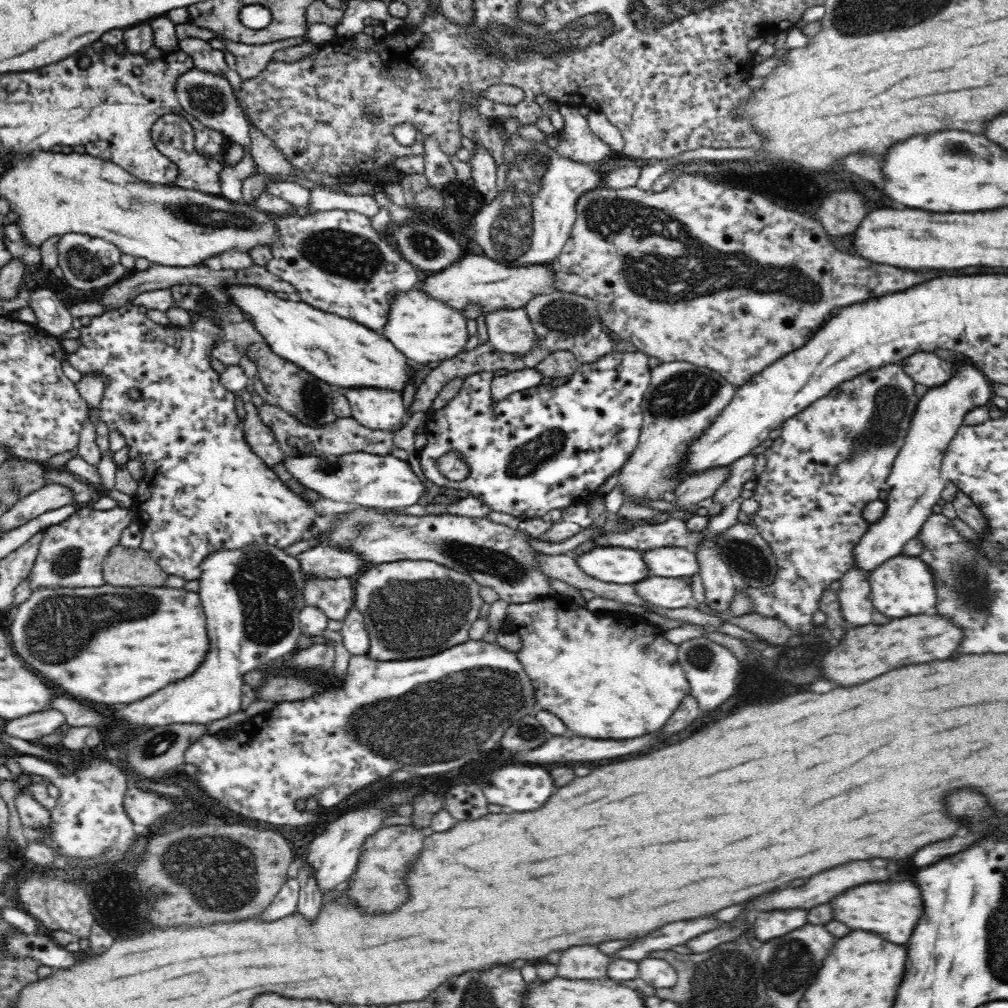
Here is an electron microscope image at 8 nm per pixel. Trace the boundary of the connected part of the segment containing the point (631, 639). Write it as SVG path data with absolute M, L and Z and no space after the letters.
M555 595L536 601L518 604L508 603L504 627L508 632L516 634L516 636L520 638L522 647L516 651L515 654L518 656L518 661L520 661L520 665L524 667L524 672L528 675L531 685L533 686L536 706L540 706L540 710L551 712L556 718L560 718L576 736L594 738L594 740L616 740L616 738L638 738L638 736L644 736L644 734L648 734L648 732L652 732L652 730L660 730L660 728L670 720L670 716L674 714L674 710L680 706L682 698L690 692L685 671L679 663L677 645L668 642L656 626L645 626L643 623L636 624L634 616L629 619L620 619L614 616L594 613L588 610L586 606L581 607L572 600L566 599L561 595Z

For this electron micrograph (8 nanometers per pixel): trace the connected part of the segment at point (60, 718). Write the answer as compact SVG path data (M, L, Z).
M42 710L38 714L30 714L26 718L7 720L4 733L25 741L41 739L48 734L54 734L64 727L64 714L58 710Z

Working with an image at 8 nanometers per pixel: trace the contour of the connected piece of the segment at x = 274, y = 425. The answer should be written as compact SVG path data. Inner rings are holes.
M273 402L264 404L258 410L260 418L274 433L282 451L287 456L294 455L341 455L351 452L363 452L377 455L390 455L390 450L394 448L394 436L396 429L373 429L362 425L361 422L350 418L336 418L332 422L322 426L308 426L298 418L287 413L283 408L278 407Z

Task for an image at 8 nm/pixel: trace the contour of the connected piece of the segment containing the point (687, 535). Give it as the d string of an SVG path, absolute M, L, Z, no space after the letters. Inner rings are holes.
M669 518L663 524L636 527L626 533L617 533L615 529L605 530L597 538L596 544L602 547L619 546L642 552L673 546L694 553L698 542L704 538L704 532L692 533L687 530L686 522Z

